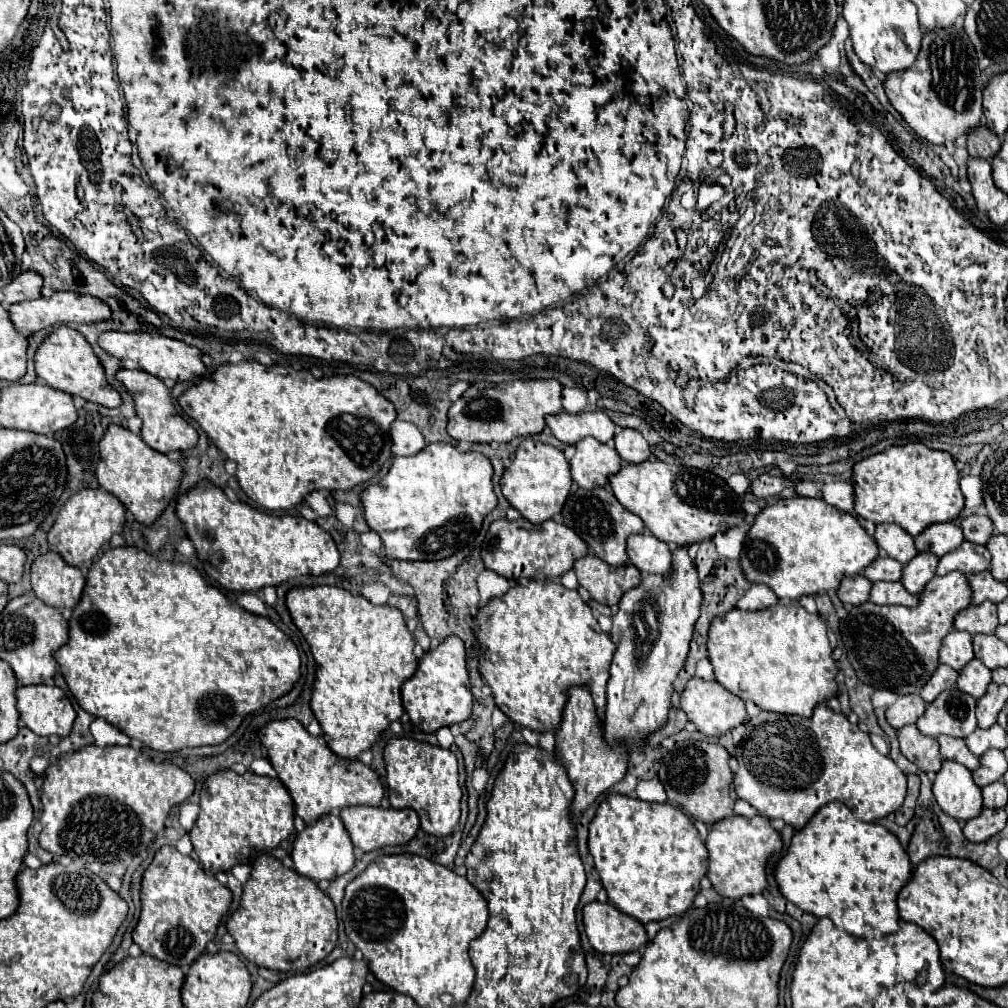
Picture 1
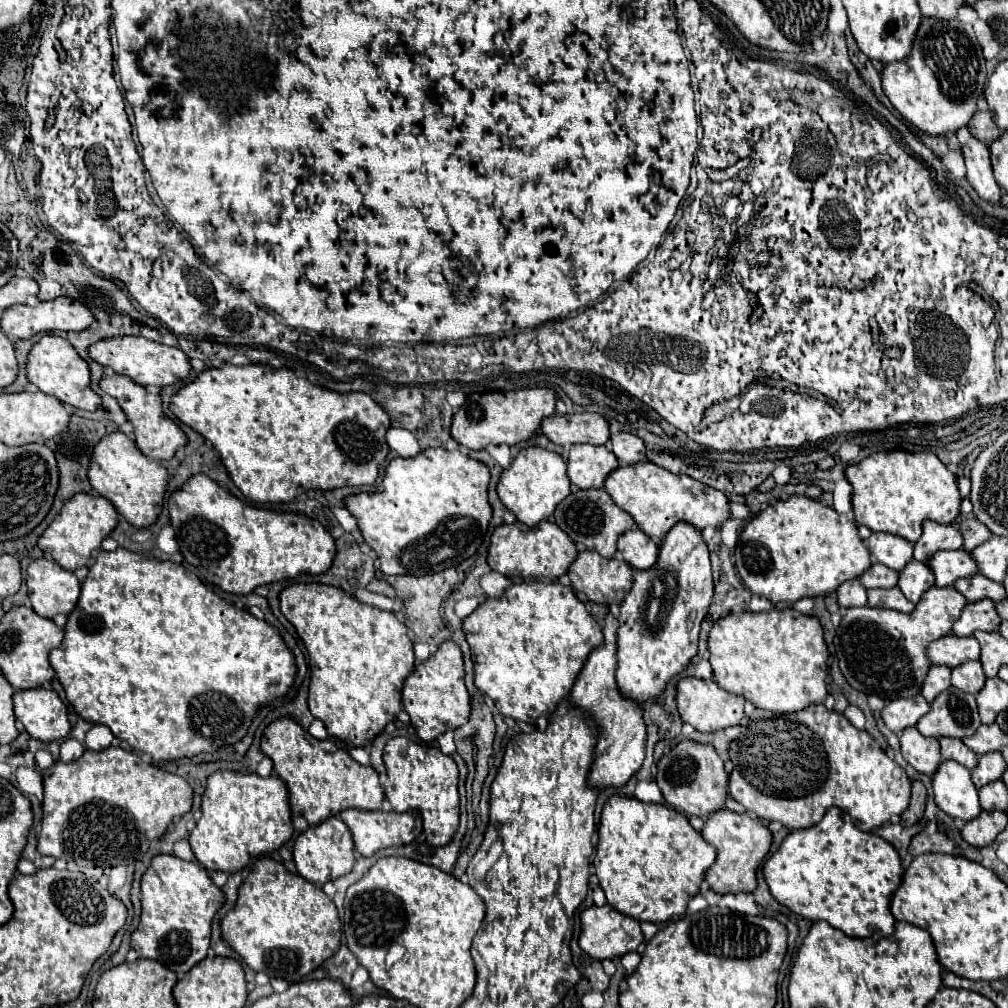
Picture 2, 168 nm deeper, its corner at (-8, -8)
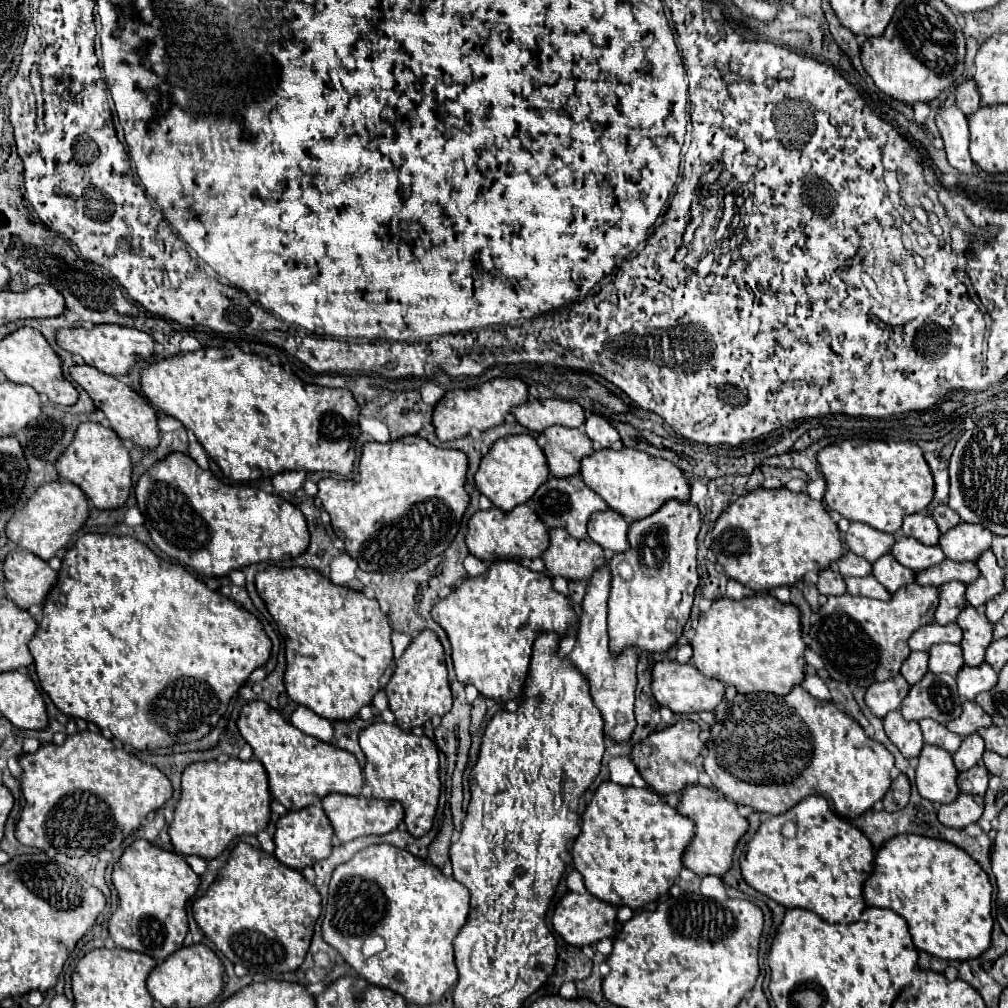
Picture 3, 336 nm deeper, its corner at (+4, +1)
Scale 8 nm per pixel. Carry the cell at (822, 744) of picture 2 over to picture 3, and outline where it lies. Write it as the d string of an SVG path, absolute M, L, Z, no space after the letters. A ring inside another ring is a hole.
M796 685L786 697L770 693L738 693L732 703L722 701L718 705L716 719L718 723L710 729L712 737L706 745L708 753L704 759L704 771L716 789L738 805L748 805L760 813L780 815L798 805L804 797L822 795L824 799L832 799L838 815L856 819L870 811L892 785L892 753L882 743L870 739L864 729L852 717L838 711L832 701L818 701L800 685Z

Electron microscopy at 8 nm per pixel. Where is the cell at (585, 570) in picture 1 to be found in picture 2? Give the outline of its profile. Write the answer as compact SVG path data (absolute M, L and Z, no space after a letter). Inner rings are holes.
M588 550L588 552L578 552L578 558L570 564L570 570L566 572L572 588L578 592L584 592L588 596L590 602L596 604L620 604L624 600L624 596L630 592L632 588L632 566L622 562L622 558L602 558L598 552Z

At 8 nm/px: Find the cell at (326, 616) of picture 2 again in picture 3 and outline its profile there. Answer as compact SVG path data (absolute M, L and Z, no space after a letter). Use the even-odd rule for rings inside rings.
M268 567L256 575L256 589L266 601L266 609L278 623L278 629L286 641L286 691L288 697L312 709L316 715L330 721L350 721L358 711L372 703L380 691L380 677L386 673L394 659L390 643L392 627L388 615L382 613L376 599L368 599L362 591L334 585L328 577L306 567Z

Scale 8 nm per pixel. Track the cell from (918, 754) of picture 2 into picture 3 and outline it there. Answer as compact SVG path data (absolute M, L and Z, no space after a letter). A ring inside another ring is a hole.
M900 711L888 713L882 721L888 739L900 749L900 753L906 759L916 759L924 747L924 737L918 723L906 721Z

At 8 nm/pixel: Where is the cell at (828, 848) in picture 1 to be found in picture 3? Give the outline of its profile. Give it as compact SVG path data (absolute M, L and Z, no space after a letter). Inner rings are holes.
M810 795L800 805L790 809L786 815L766 817L750 839L744 859L740 861L744 881L754 887L756 891L768 895L770 899L778 901L784 907L800 907L814 911L828 923L856 923L866 909L866 901L862 895L864 881L874 873L874 847L870 839L854 827L850 821L838 817L830 807L828 801L820 795Z

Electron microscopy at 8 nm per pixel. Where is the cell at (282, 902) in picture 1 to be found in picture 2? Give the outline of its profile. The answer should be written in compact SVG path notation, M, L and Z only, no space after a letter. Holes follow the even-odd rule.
M258 858L238 888L236 906L220 920L222 938L254 970L284 978L288 984L302 980L326 958L338 952L340 920L334 902L320 886L292 874L274 858Z

